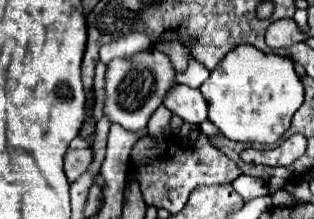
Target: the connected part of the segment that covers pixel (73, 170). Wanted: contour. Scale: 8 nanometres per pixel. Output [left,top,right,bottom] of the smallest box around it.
[64,149,92,183]

